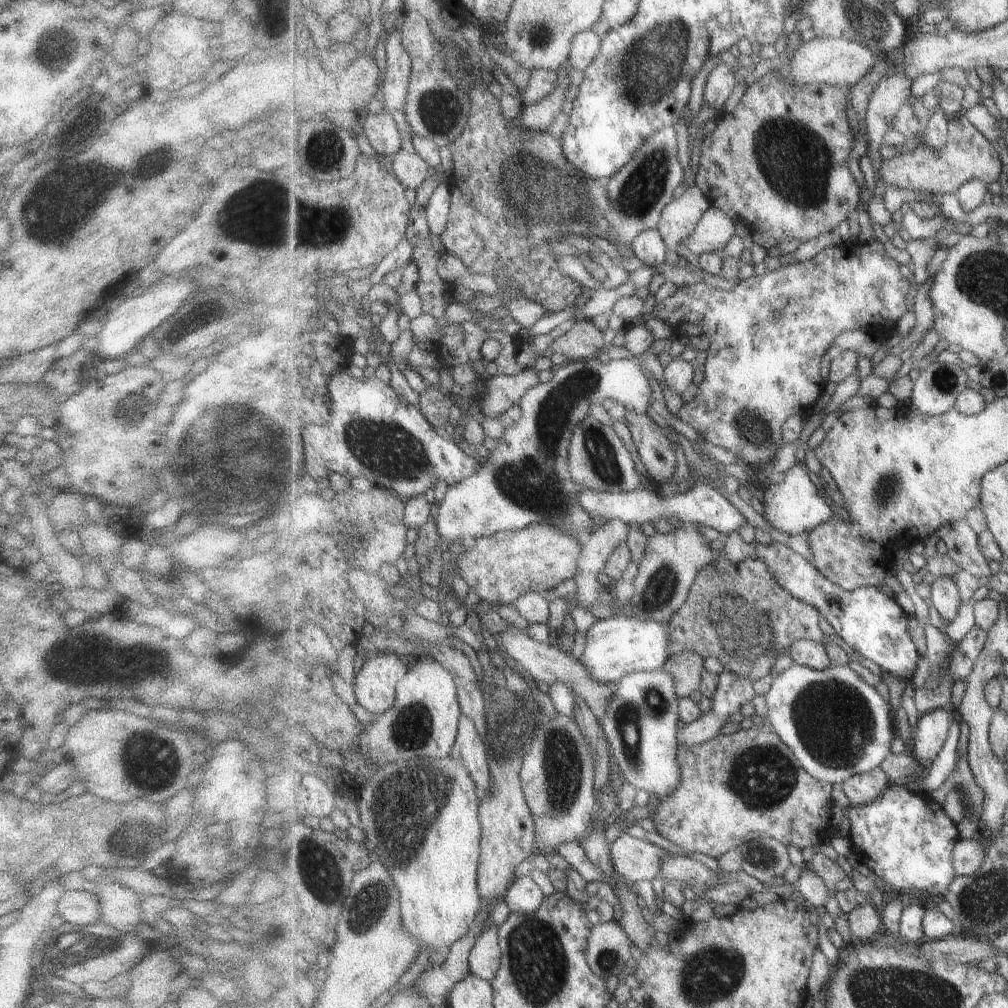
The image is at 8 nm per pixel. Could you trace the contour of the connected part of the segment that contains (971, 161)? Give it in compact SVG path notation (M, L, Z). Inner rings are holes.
M963 113L949 120L947 144L931 146L924 144L915 147L911 153L896 154L884 160L879 176L880 186L910 189L915 192L956 193L971 180L983 180L989 185L999 182L1003 164L1000 149L983 132L979 132Z

